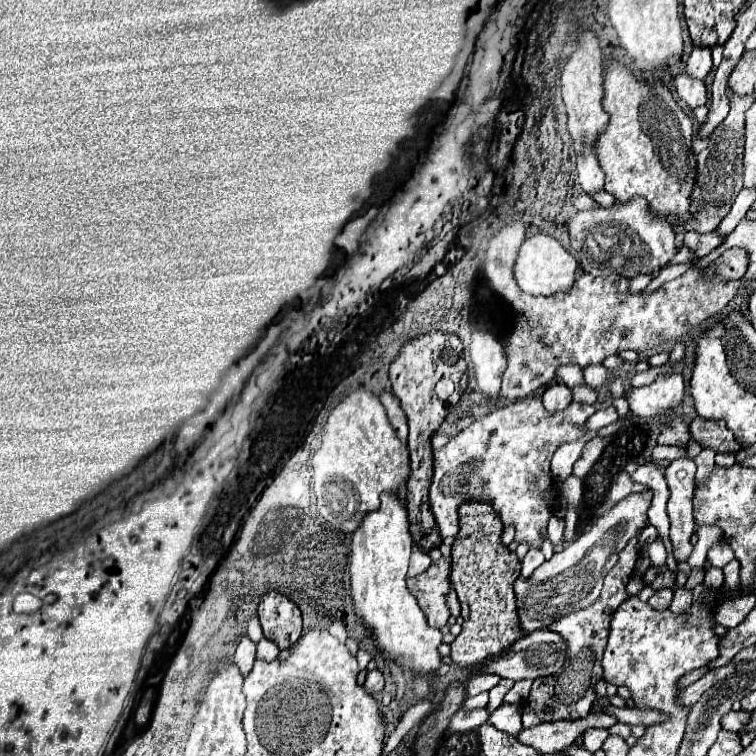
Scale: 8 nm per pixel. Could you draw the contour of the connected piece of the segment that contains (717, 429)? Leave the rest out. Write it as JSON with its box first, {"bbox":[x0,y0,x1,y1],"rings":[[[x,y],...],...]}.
{"bbox":[690,416,747,452],"rings":[[[696,416],[690,424],[692,438],[702,446],[710,446],[716,452],[738,452],[747,448],[734,440],[734,434],[728,430],[724,420],[704,420]]]}

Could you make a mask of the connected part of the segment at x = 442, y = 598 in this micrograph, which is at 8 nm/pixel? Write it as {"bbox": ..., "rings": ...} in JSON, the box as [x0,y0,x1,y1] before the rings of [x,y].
{"bbox":[408,558,452,628],"rings":[[[448,558],[434,560],[426,572],[422,572],[420,576],[408,578],[408,590],[418,598],[420,608],[424,610],[430,626],[434,628],[446,626],[450,618],[446,596],[452,590]]]}

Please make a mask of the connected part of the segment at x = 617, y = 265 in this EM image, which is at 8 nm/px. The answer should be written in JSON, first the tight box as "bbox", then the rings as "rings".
{"bbox":[568,198,678,278],"rings":[[[632,198],[630,202],[616,202],[610,208],[598,206],[594,210],[580,210],[570,218],[568,234],[570,234],[570,252],[578,260],[580,268],[594,276],[622,274],[624,278],[630,278],[630,274],[632,276],[634,274],[652,274],[654,270],[666,266],[672,260],[672,256],[678,252],[676,234],[674,234],[670,222],[666,218],[650,212],[648,202],[644,198]]]}

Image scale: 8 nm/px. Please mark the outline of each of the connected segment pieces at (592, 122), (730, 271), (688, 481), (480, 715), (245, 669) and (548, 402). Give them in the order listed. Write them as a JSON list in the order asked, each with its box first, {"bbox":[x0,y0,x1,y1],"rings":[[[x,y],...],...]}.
[{"bbox":[562,30,608,150],"rings":[[[580,30],[578,48],[568,58],[562,72],[562,100],[568,114],[568,132],[574,140],[576,150],[580,150],[582,140],[596,140],[598,134],[608,126],[608,114],[602,110],[602,50],[598,38],[590,30]]]},{"bbox":[706,248,748,280],"rings":[[[730,248],[720,254],[720,258],[708,266],[706,274],[718,274],[724,280],[734,280],[734,278],[744,278],[748,268],[748,252],[744,248]]]},{"bbox":[664,456,696,562],"rings":[[[688,456],[672,460],[664,472],[664,478],[670,488],[670,500],[666,506],[670,518],[670,540],[674,546],[674,558],[678,562],[684,562],[692,550],[690,536],[694,534],[694,518],[692,518],[694,474],[696,464]]]},{"bbox":[448,708,490,732],"rings":[[[480,708],[480,710],[458,710],[452,716],[448,730],[450,732],[466,732],[466,730],[478,728],[480,724],[484,724],[488,720],[488,716],[490,716],[490,712],[486,708]]]},{"bbox":[234,636,256,676],"rings":[[[244,636],[236,648],[236,654],[234,654],[234,662],[238,664],[242,676],[248,676],[254,660],[256,660],[256,644],[248,636]]]},{"bbox":[542,382,572,412],"rings":[[[556,382],[550,388],[546,388],[542,400],[548,412],[560,412],[572,402],[572,390],[564,382]]]}]

